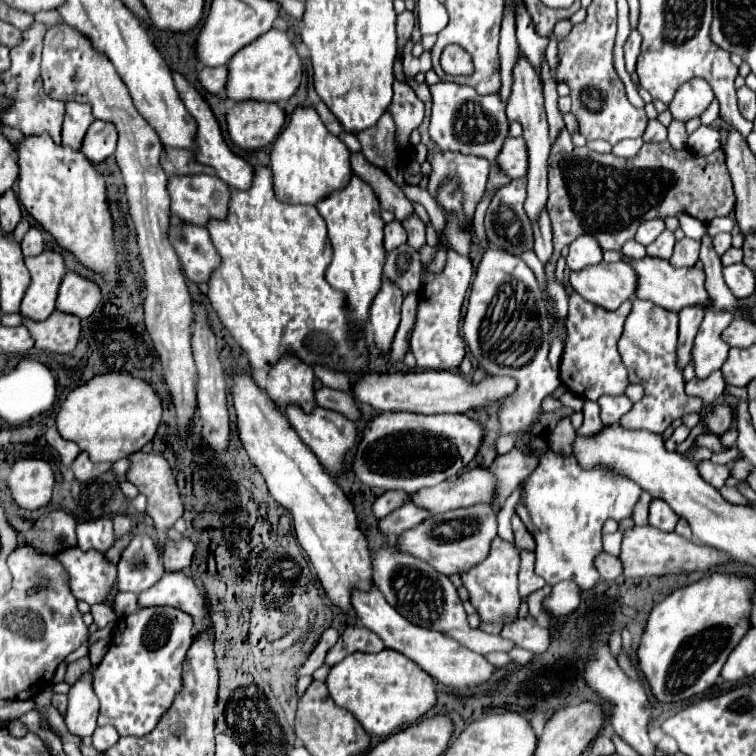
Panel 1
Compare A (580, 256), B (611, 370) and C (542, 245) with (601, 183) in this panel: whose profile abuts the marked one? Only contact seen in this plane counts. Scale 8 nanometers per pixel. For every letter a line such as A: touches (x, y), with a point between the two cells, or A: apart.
A: touches (588, 234)
B: touches (567, 308)
C: touches (552, 236)

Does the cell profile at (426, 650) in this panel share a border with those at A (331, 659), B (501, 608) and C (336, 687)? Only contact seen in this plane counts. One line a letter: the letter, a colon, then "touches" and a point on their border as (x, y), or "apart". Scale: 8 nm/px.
A: touches (373, 632)
B: apart
C: touches (413, 662)

